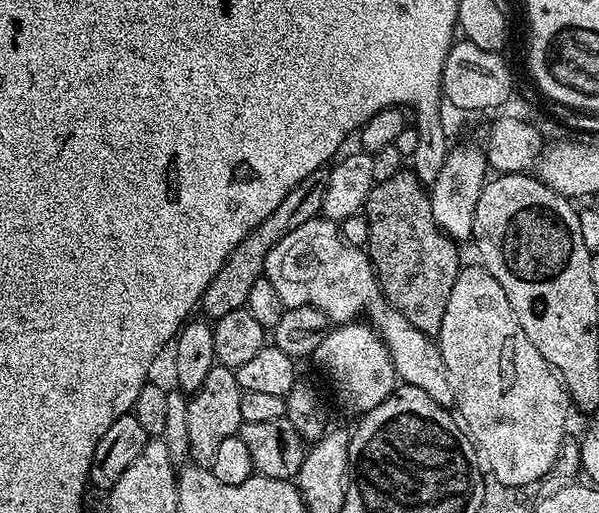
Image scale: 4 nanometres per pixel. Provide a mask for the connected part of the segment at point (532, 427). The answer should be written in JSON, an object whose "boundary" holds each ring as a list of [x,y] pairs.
{"boundary":[[[479,264],[473,266],[465,265],[461,269],[458,280],[454,280],[454,288],[450,288],[450,300],[446,300],[446,312],[442,316],[442,328],[438,335],[438,345],[442,352],[442,360],[446,360],[446,372],[452,385],[452,391],[456,397],[455,409],[458,413],[459,421],[466,431],[467,437],[471,438],[483,465],[487,467],[490,474],[506,486],[525,486],[532,488],[539,478],[544,478],[556,466],[556,457],[560,454],[560,445],[564,442],[564,425],[568,422],[568,410],[570,411],[570,399],[567,390],[564,389],[563,382],[560,381],[559,374],[553,370],[549,362],[530,344],[530,339],[526,332],[522,332],[522,324],[514,316],[514,308],[510,308],[510,300],[506,300],[506,292],[502,292],[502,284],[490,276],[490,272]]]}

